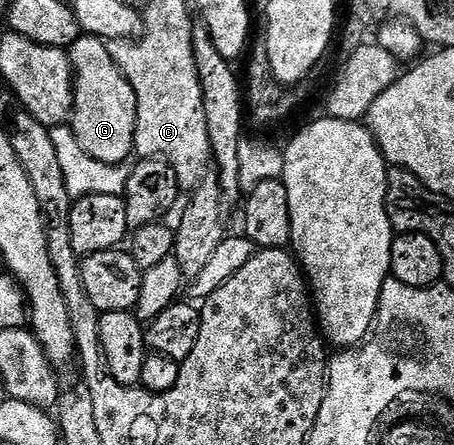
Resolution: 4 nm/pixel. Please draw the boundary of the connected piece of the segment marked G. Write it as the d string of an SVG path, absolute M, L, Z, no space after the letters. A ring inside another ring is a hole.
M80 36L68 47L68 53L70 69L74 71L74 109L70 111L68 125L73 130L80 148L84 148L84 152L88 152L88 156L92 156L104 164L121 166L127 161L126 157L134 154L134 137L138 119L136 92L132 88L132 84L120 72L116 60L112 60L103 39Z

